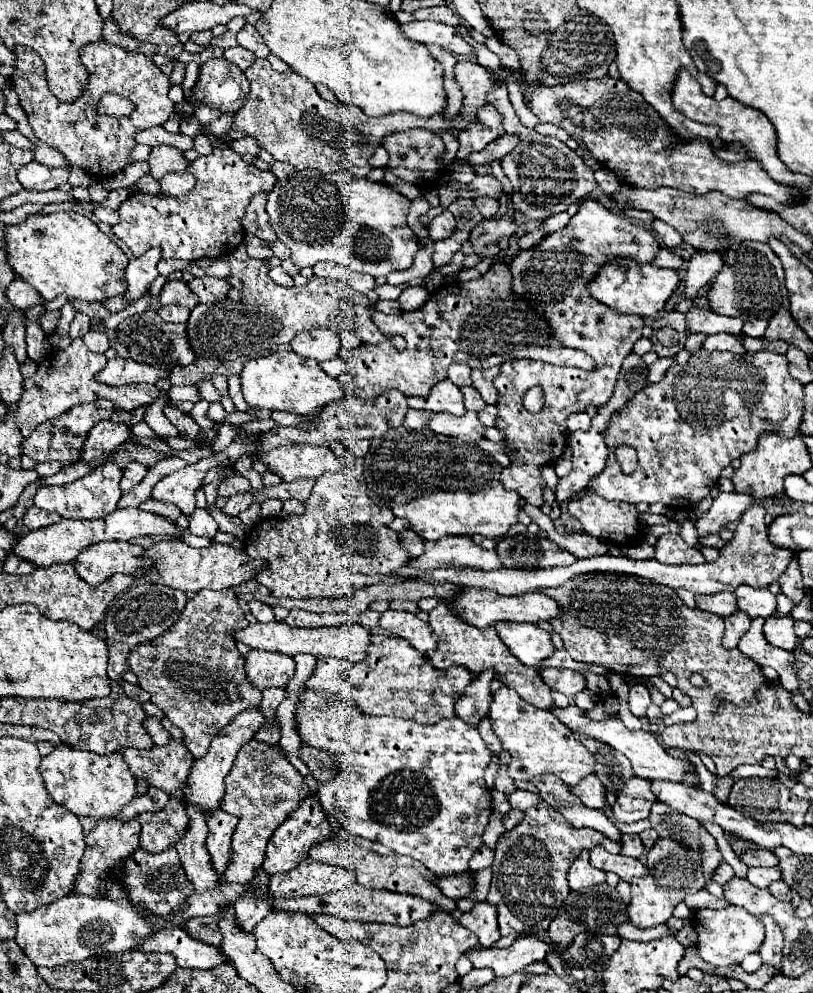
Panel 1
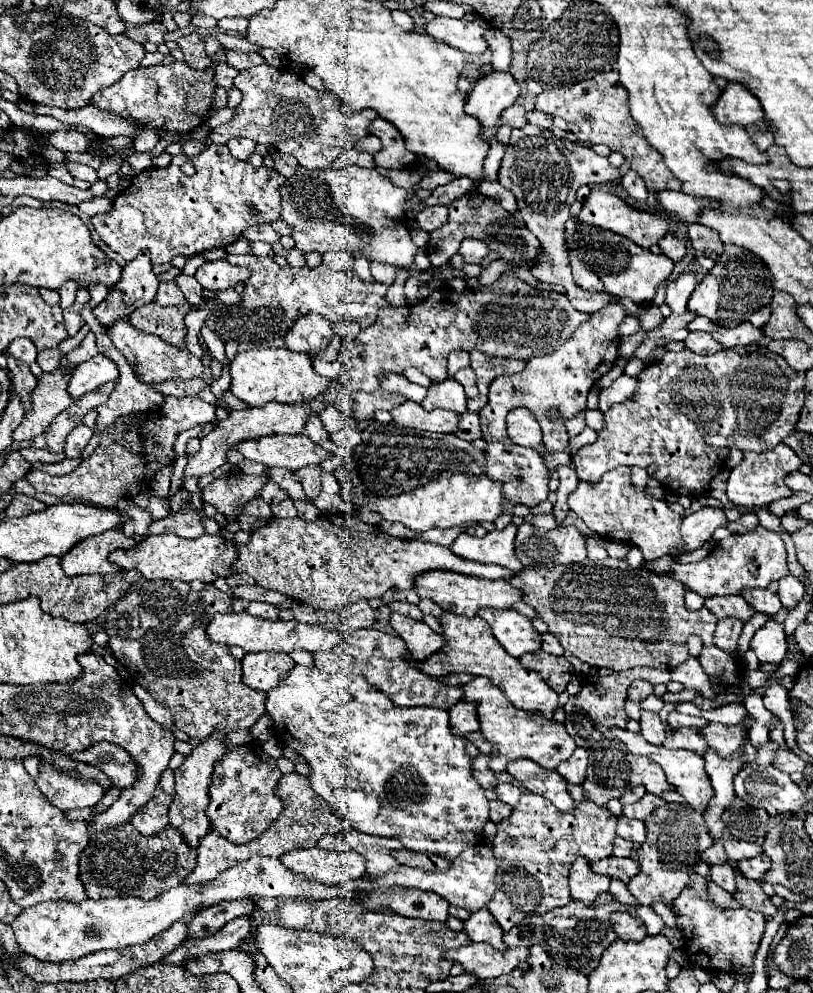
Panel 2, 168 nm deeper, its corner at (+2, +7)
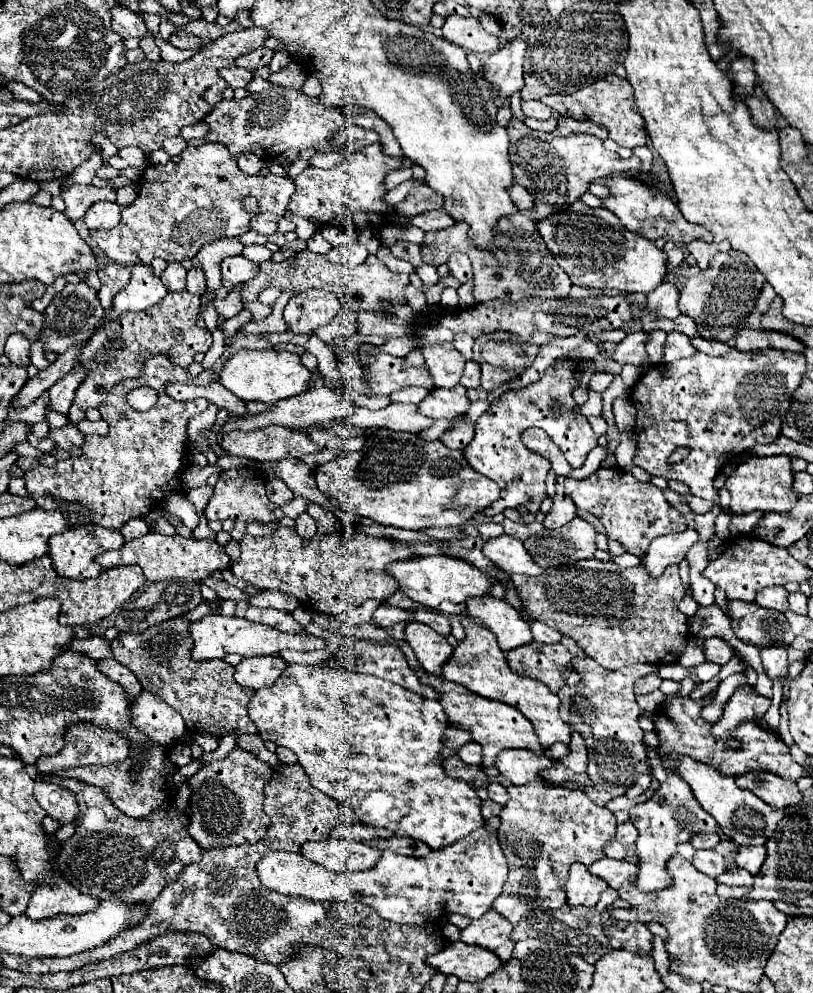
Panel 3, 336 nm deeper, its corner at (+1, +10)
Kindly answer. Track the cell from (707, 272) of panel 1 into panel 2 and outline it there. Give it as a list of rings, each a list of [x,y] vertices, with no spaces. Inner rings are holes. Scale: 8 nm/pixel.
[[[683,273],[679,279],[675,279],[673,283],[667,285],[667,295],[665,295],[665,303],[669,305],[671,313],[681,315],[687,311],[687,297],[693,293],[697,281],[693,273]]]

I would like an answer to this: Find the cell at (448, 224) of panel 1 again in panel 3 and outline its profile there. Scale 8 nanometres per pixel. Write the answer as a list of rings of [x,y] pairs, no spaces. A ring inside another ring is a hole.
[[[430,210],[430,212],[418,214],[416,218],[412,218],[412,224],[422,228],[424,232],[428,232],[428,230],[442,230],[442,228],[452,226],[454,222],[456,220],[446,210]]]

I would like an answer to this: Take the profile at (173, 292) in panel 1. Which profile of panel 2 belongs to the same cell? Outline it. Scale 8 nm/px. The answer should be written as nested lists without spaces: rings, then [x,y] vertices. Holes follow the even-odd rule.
[[[181,273],[181,275],[175,277],[175,281],[177,281],[179,289],[183,291],[185,299],[187,299],[191,305],[195,305],[195,307],[201,305],[201,301],[203,301],[203,287],[199,285],[199,281],[197,281],[195,277],[189,277],[189,275]]]

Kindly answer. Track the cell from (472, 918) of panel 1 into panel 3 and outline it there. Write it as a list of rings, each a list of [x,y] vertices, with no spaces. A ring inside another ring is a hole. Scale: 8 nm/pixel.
[[[488,910],[482,918],[472,920],[470,926],[462,930],[460,940],[466,944],[488,948],[494,954],[498,954],[502,962],[508,962],[514,950],[514,942],[508,938],[512,928],[514,926],[504,916],[500,916],[494,910]]]

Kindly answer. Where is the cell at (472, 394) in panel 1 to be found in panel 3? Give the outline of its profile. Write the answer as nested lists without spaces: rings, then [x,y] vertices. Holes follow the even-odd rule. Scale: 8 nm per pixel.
[[[474,360],[466,362],[464,374],[462,374],[462,380],[460,380],[460,382],[462,382],[466,388],[476,388],[476,386],[480,386],[480,364],[474,362]]]

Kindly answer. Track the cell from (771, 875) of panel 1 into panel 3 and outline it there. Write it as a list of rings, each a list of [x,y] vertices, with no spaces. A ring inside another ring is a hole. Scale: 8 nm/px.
[[[742,846],[736,856],[736,864],[748,870],[752,876],[760,872],[760,866],[766,858],[766,846]]]

